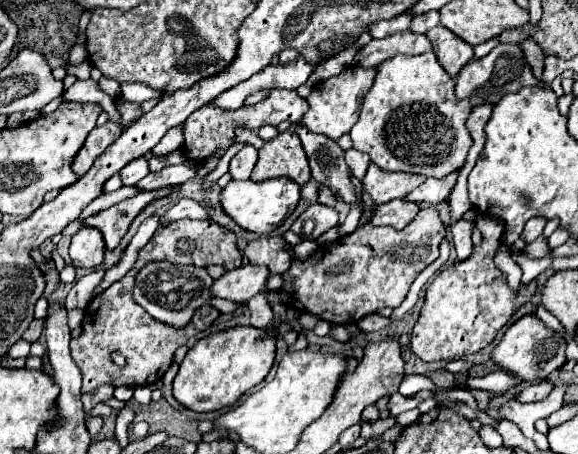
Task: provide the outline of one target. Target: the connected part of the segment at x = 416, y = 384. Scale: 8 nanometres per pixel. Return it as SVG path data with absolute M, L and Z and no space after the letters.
M405 374L398 391L404 396L410 396L420 390L434 390L435 387L436 385L432 380L426 376Z

